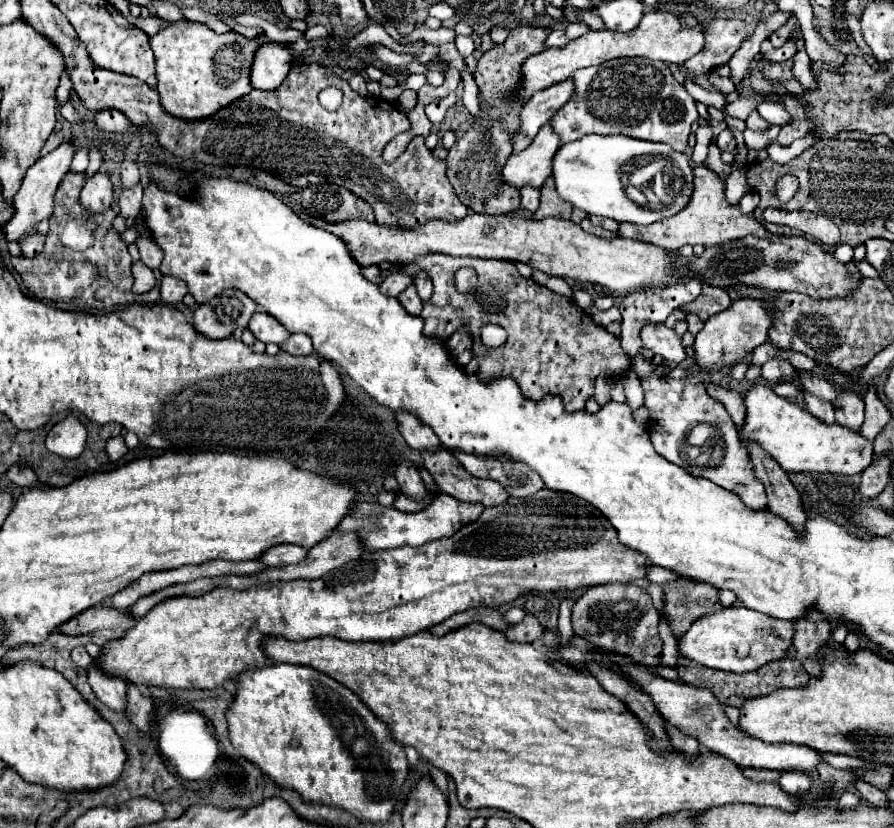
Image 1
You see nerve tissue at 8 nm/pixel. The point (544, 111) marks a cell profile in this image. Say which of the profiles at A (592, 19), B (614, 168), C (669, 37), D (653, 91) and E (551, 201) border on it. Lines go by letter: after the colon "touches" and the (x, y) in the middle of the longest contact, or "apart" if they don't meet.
A: apart
B: apart
C: touches (544, 89)
D: touches (566, 100)
E: apart

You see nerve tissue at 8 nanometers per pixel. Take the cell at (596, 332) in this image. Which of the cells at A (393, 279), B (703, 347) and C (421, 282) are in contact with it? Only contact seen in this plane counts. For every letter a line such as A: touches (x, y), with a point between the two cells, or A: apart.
A: touches (405, 272)
B: apart
C: touches (429, 276)

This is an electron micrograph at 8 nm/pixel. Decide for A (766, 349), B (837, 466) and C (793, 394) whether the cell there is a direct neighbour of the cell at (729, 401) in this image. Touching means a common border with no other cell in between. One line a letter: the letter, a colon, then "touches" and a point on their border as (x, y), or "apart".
A: apart
B: touches (745, 411)
C: apart

